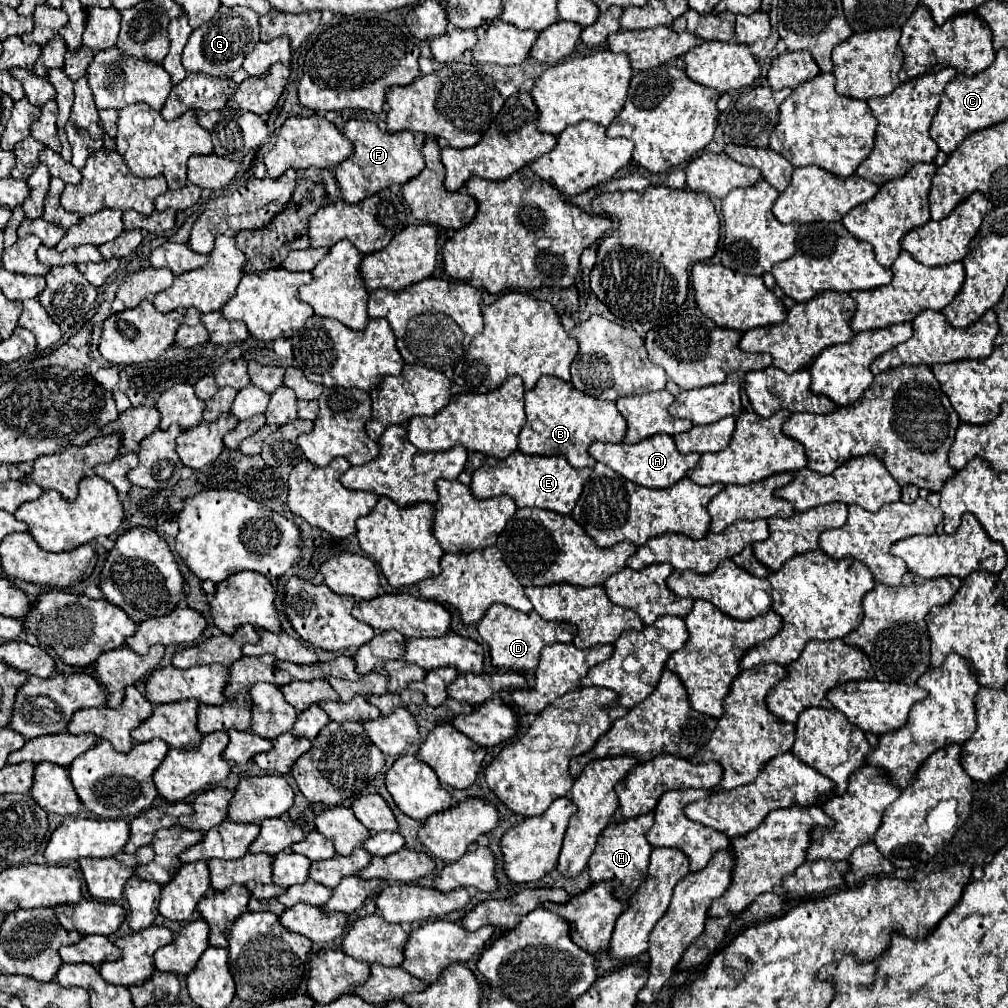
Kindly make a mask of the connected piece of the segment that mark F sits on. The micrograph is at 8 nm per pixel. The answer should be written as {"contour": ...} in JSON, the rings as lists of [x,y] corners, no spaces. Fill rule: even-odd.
{"contour":[[[348,120],[342,132],[354,144],[354,152],[336,166],[334,178],[342,192],[342,200],[348,204],[362,202],[364,198],[392,184],[404,184],[424,170],[422,154],[414,144],[414,134],[408,130],[398,134],[388,134],[388,132],[382,132],[376,122]]]}

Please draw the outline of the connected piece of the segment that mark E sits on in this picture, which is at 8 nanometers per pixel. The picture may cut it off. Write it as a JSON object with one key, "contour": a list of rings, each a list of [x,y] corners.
{"contour":[[[514,452],[504,460],[486,458],[480,470],[472,476],[470,490],[478,500],[506,494],[518,508],[546,508],[558,514],[570,514],[590,472],[590,468],[572,468],[562,456],[526,456]]]}

